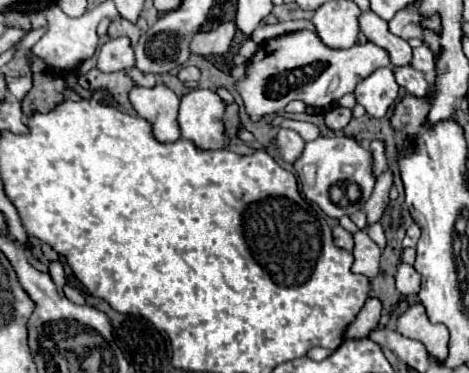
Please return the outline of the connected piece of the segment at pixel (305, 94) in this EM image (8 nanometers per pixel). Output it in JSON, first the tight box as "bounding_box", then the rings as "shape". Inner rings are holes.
{"bounding_box":[234,30,390,122],"shape":[[[296,30],[262,44],[280,44],[274,52],[264,58],[252,58],[246,62],[246,72],[234,82],[244,108],[252,122],[268,114],[278,114],[292,100],[302,100],[312,108],[330,108],[344,94],[354,92],[356,84],[370,76],[370,72],[390,66],[388,54],[376,44],[354,44],[348,50],[332,50],[322,44],[322,40],[312,30]]]}

